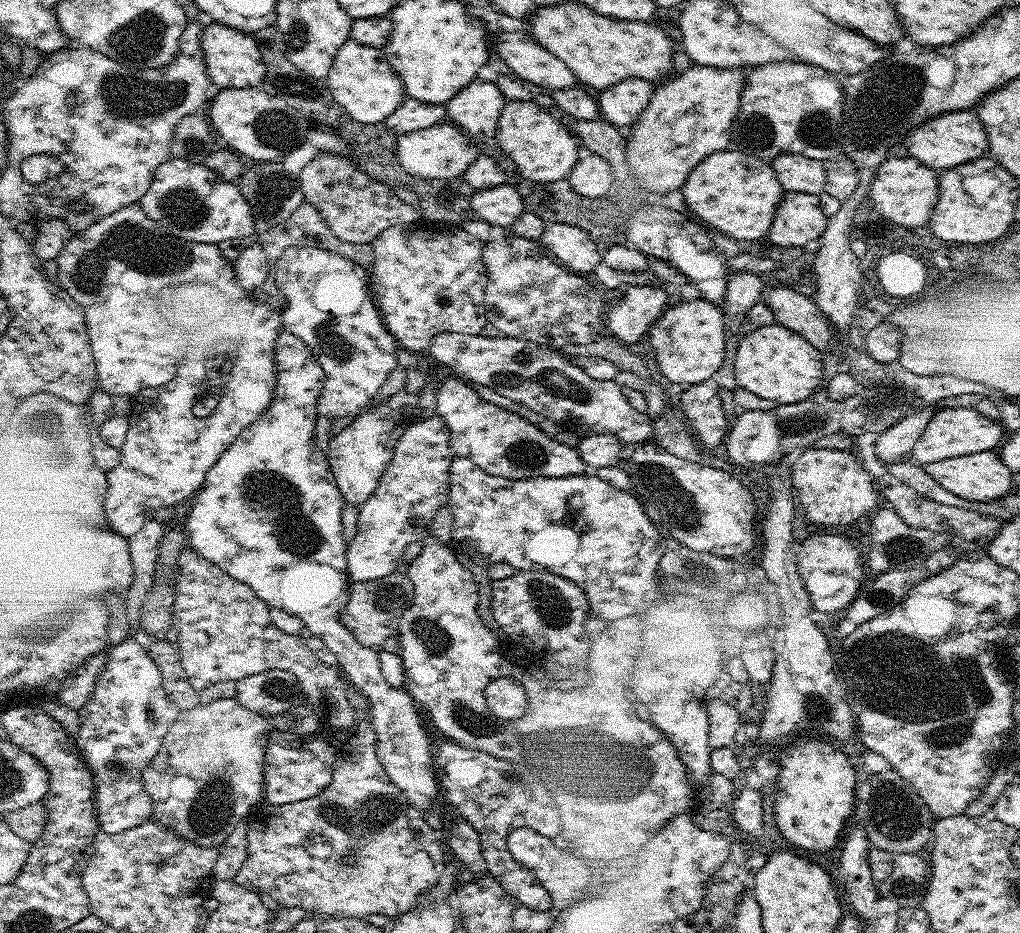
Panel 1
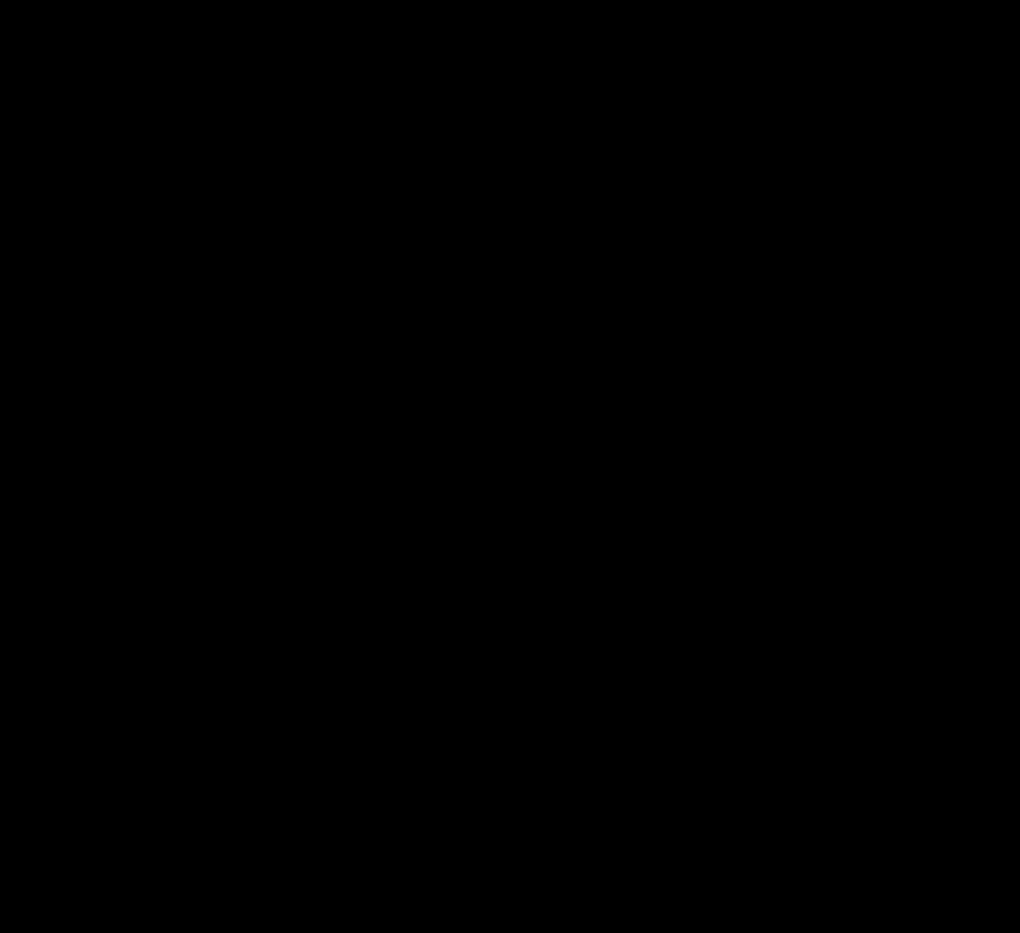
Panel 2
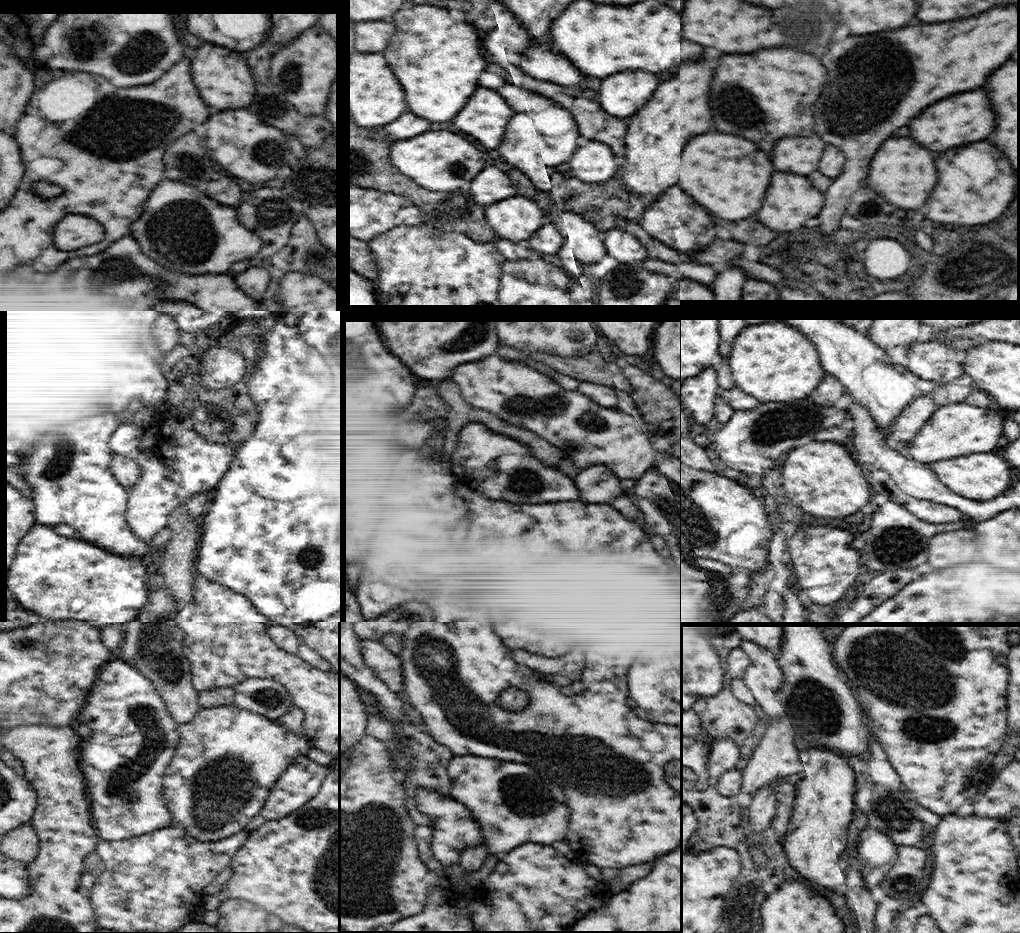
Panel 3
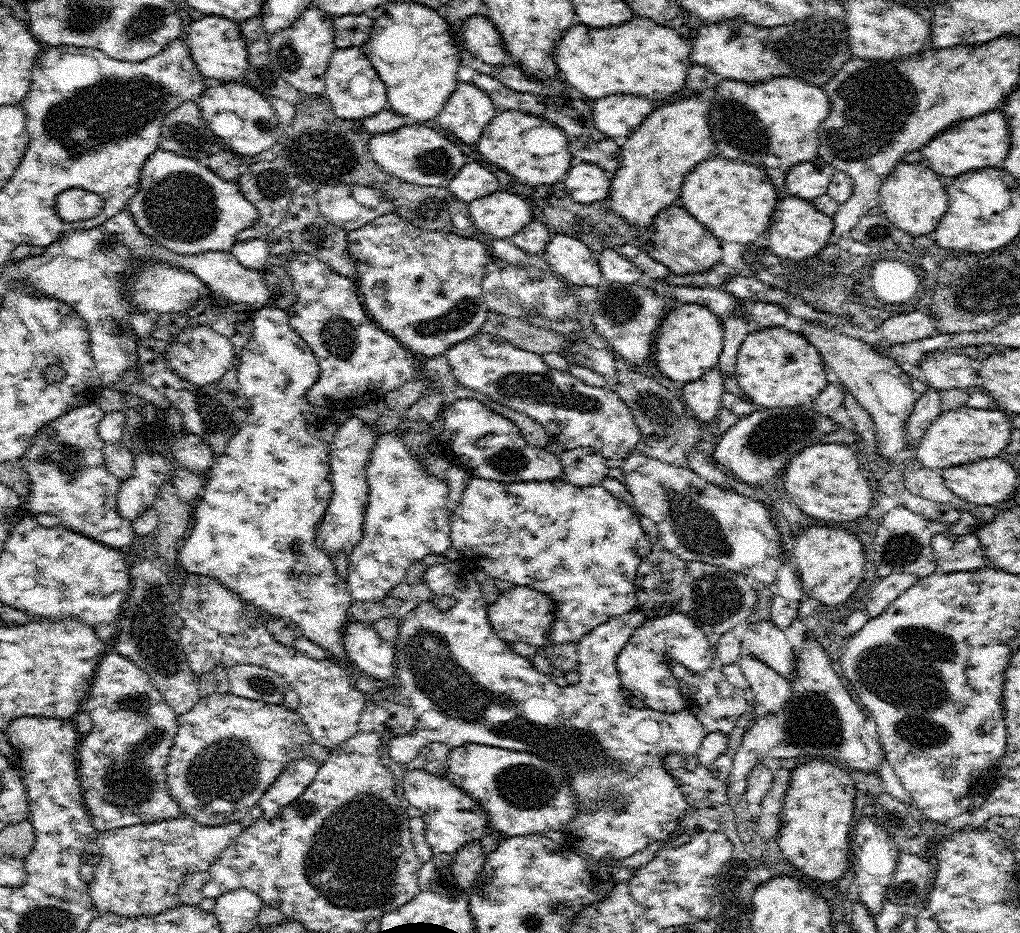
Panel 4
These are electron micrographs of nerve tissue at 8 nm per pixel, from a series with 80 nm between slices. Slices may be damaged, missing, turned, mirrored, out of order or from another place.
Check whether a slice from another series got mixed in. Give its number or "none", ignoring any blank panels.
none

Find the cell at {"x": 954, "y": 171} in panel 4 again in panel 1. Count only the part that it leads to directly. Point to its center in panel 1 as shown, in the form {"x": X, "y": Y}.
{"x": 954, "y": 139}

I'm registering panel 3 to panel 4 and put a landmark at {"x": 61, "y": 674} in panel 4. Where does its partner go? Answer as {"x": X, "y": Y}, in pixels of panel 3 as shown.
{"x": 63, "y": 685}

